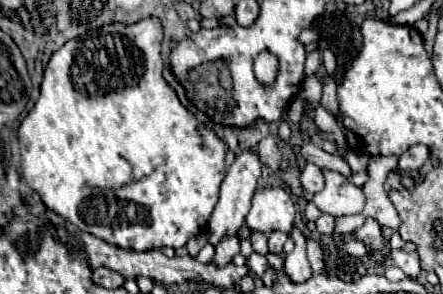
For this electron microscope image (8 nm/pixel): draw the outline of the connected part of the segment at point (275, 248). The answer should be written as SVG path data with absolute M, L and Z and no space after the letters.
M279 230L271 232L271 234L269 234L269 250L281 254L281 252L283 252L283 244L287 242L287 238L289 238L287 232L279 232Z

